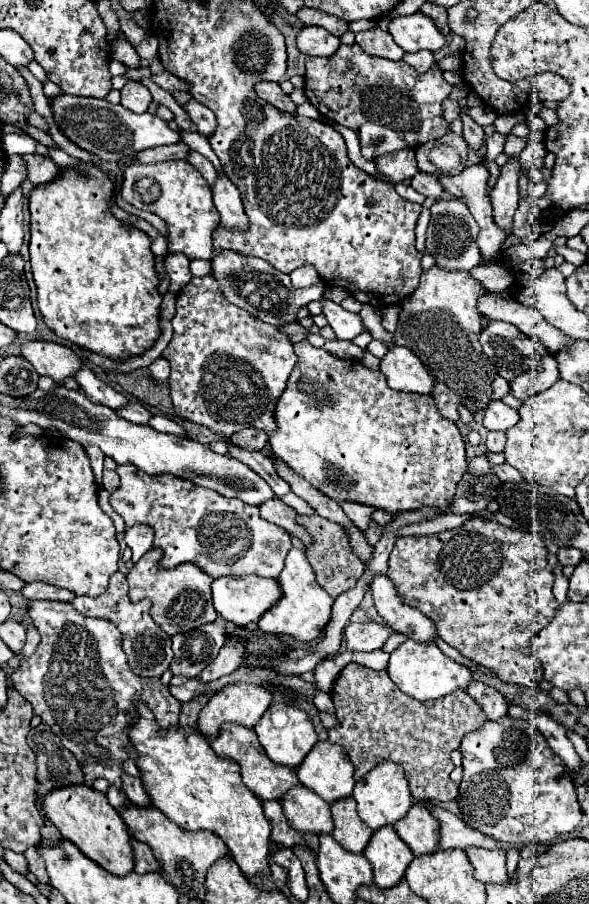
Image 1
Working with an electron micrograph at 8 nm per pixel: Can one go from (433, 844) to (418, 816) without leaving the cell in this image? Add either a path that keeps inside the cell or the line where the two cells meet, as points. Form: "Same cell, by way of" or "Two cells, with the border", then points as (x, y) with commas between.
Same cell, by way of (426, 818)

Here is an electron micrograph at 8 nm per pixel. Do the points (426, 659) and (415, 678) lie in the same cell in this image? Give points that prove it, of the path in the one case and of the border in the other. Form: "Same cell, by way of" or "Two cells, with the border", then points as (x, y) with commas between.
Same cell, by way of (416, 666)

